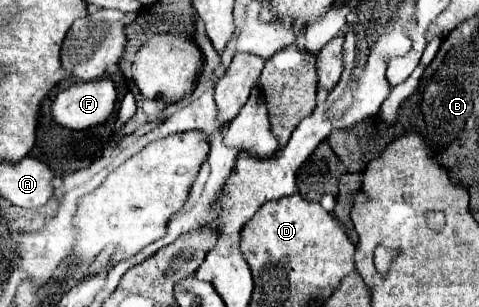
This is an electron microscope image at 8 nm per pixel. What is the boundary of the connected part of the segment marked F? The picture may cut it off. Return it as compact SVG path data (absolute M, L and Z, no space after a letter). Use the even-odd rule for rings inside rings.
M110 79L76 83L58 93L52 105L56 123L68 129L88 129L104 123L116 103L116 89Z

